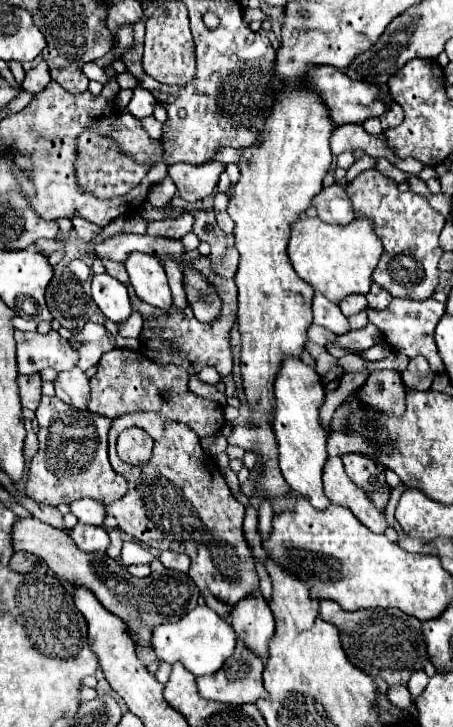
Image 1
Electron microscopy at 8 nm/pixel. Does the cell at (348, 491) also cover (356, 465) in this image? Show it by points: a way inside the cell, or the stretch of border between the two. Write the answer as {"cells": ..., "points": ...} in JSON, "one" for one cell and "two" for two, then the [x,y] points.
{"cells":"two","points":[[341,457],[348,478],[356,486],[364,490],[368,498],[373,502],[373,505],[380,512],[385,513]]}

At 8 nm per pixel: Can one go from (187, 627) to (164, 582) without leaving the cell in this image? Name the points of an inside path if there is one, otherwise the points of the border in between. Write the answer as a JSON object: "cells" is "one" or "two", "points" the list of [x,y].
{"cells":"two","points":[[151,646],[153,631],[156,629],[156,626],[178,621],[197,605]]}

